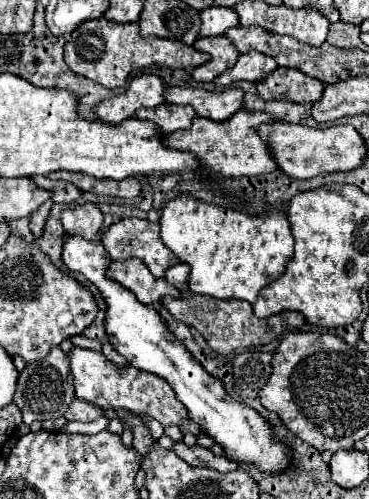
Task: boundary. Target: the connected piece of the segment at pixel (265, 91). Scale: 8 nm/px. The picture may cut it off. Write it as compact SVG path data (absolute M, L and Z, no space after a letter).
M277 67L267 77L257 81L257 91L263 99L285 97L295 103L315 103L321 99L323 83L297 69Z

